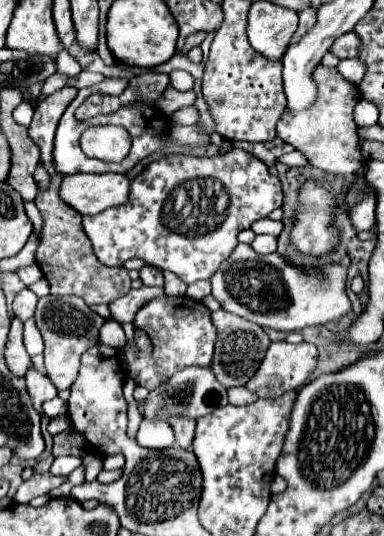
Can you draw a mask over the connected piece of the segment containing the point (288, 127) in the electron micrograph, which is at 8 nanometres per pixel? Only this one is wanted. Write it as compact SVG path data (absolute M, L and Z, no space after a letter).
M319 65L313 77L317 81L317 101L313 103L313 107L309 107L309 111L285 111L281 123L277 123L277 137L301 151L313 167L337 175L351 175L365 163L363 155L357 151L357 145L361 141L357 137L357 125L353 121L353 109L361 95L353 83L345 81L337 73L337 69Z

